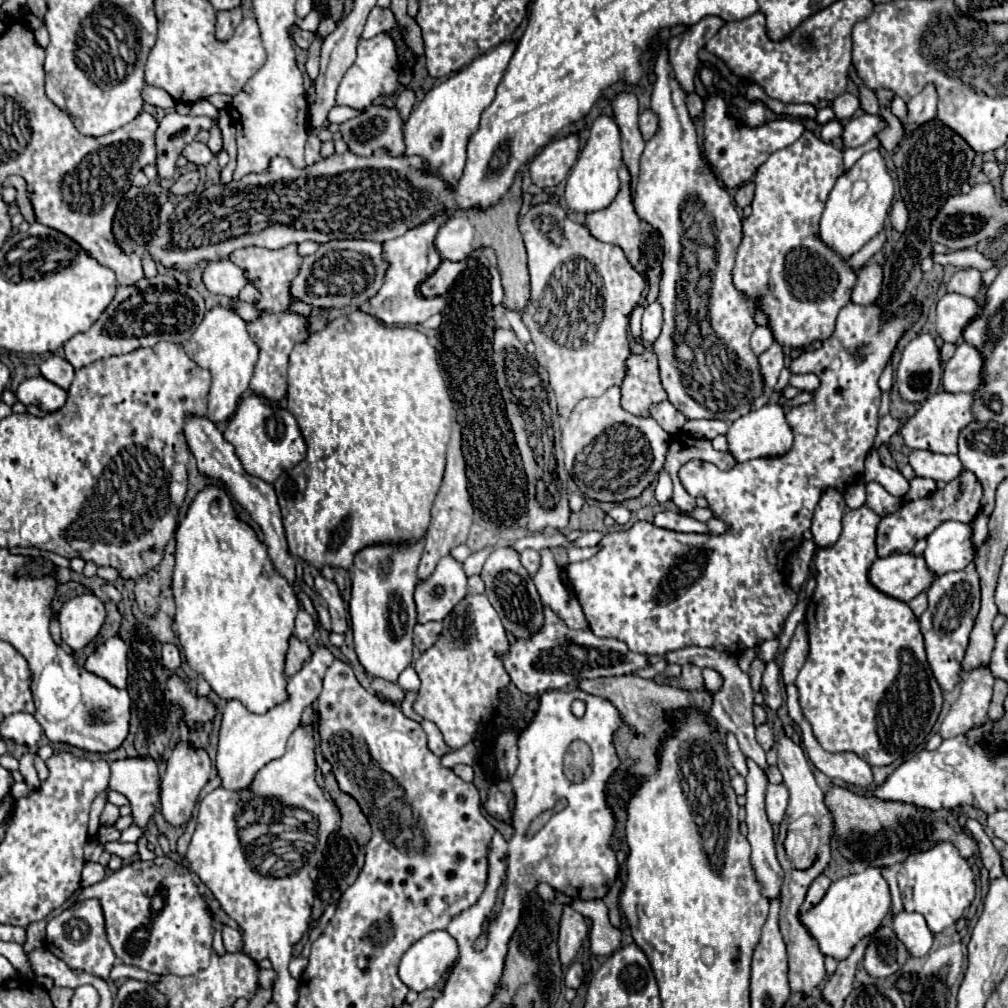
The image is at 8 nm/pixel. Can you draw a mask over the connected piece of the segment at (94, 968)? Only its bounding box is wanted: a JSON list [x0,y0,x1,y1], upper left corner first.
[46,900,116,978]

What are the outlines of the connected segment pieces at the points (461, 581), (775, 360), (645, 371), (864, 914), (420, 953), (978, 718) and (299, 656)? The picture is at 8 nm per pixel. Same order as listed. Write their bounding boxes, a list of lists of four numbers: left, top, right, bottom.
[[416,556,466,622],[760,342,784,390],[622,350,666,416],[802,868,892,960],[400,930,458,992],[940,666,996,738],[286,636,310,676]]

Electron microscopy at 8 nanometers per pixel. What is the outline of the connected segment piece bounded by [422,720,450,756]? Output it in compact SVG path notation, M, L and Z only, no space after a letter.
M422 720L422 728L428 736L428 748L436 754L436 756L444 756L450 748L444 744L444 738L440 736L440 730L436 728L436 724L428 722L428 720Z

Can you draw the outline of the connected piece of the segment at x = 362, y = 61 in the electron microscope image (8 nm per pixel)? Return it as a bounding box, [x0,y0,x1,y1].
[336,32,402,110]

